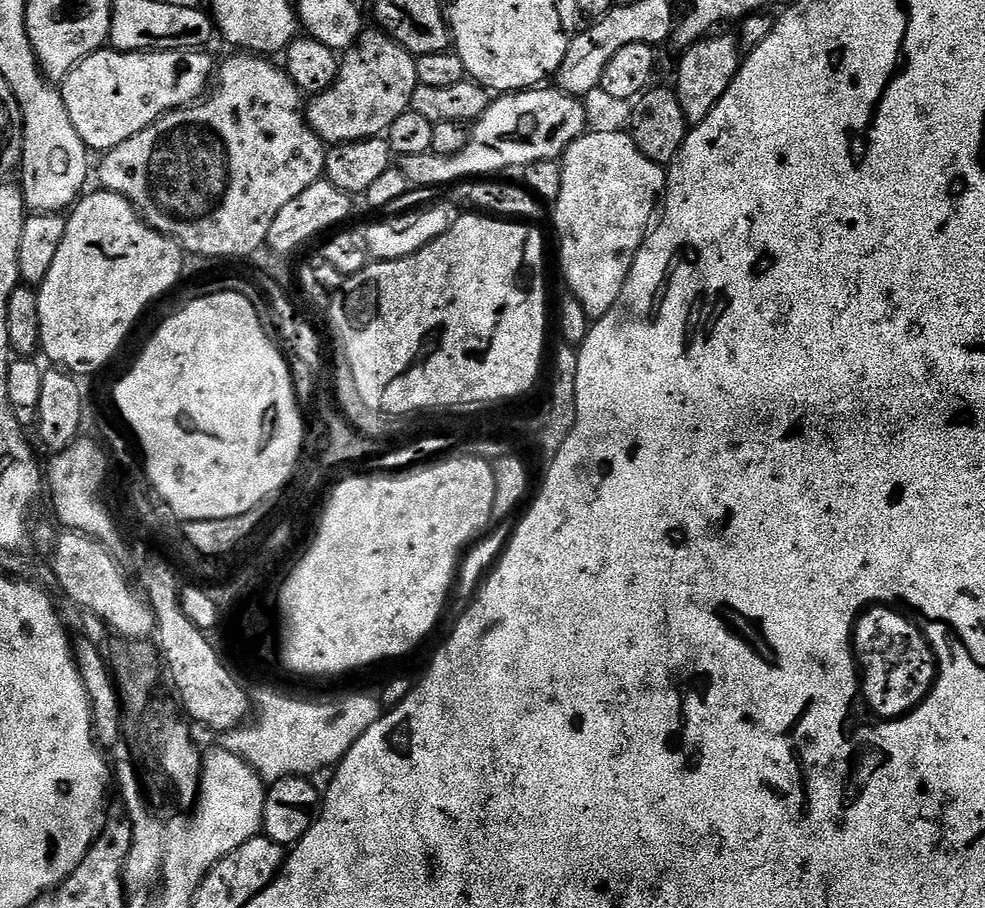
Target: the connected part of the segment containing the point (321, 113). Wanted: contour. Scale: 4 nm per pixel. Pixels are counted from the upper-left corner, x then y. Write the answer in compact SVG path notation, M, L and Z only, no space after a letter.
M365 30L355 44L340 56L340 69L332 85L311 97L306 104L308 124L325 145L349 144L359 140L375 140L383 137L398 114L409 111L416 89L416 57L407 52L396 40L379 30Z

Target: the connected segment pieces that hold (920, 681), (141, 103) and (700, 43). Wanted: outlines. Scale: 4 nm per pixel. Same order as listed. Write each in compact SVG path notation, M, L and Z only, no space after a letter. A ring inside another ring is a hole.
M864 600L852 612L852 620L848 620L848 660L852 660L854 706L847 723L853 730L892 728L892 724L912 720L936 696L940 676L944 676L944 664L940 664L940 652L936 652L928 628L892 600ZM862 704L868 708L860 708Z
M105 46L76 64L62 82L60 96L78 130L78 138L93 153L122 146L158 118L176 108L195 104L209 91L214 60L204 50L195 52L118 52Z
M709 34L703 40L698 40L683 49L681 56L684 57L676 68L674 91L682 106L682 114L692 126L701 124L710 114L710 110L718 106L722 94L726 94L730 82L742 63L742 52L738 47L737 37L716 35L720 34Z

